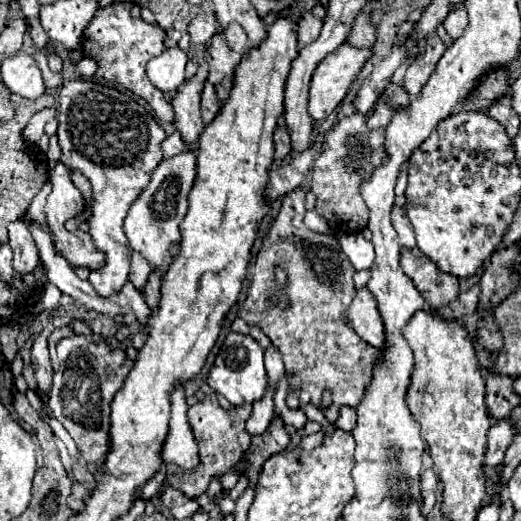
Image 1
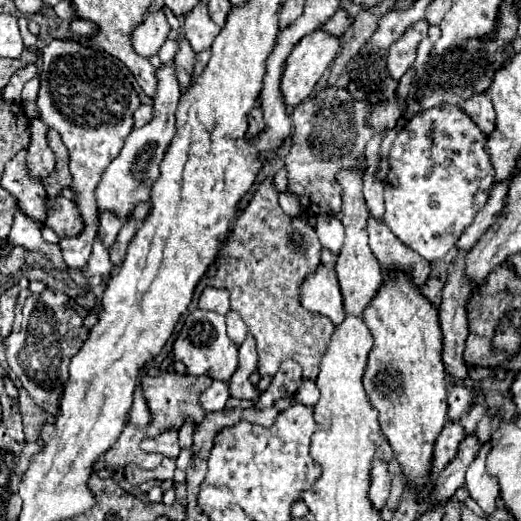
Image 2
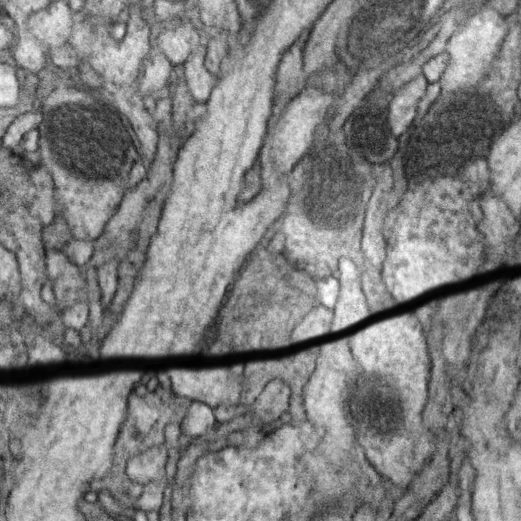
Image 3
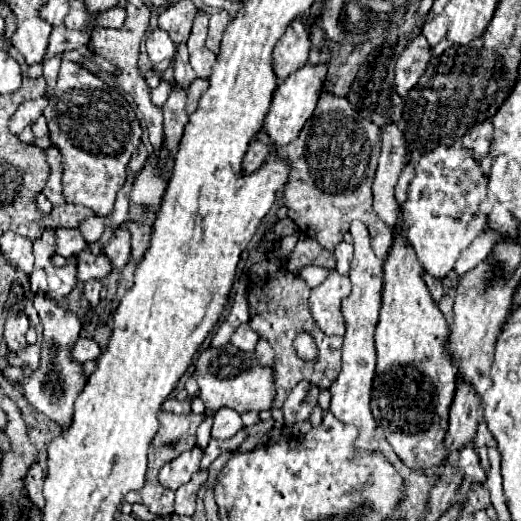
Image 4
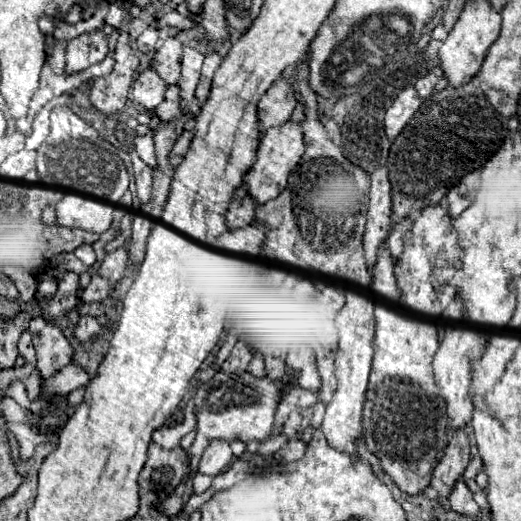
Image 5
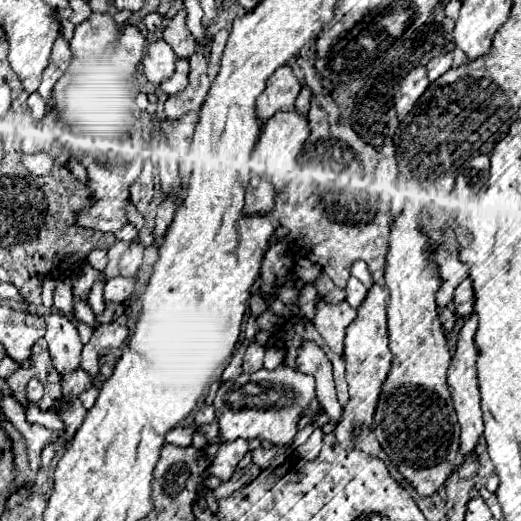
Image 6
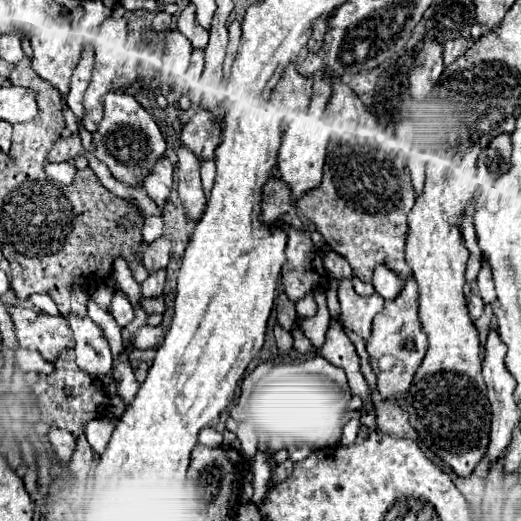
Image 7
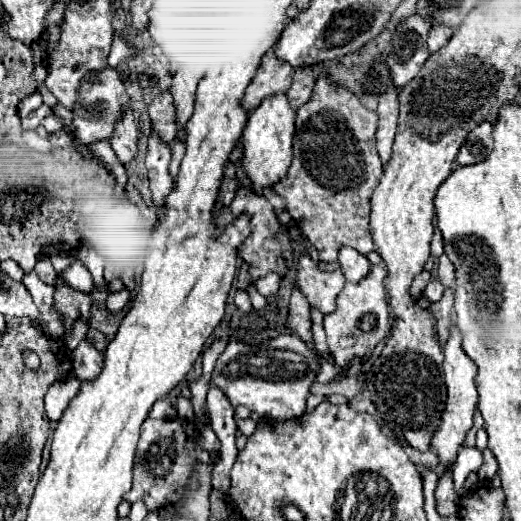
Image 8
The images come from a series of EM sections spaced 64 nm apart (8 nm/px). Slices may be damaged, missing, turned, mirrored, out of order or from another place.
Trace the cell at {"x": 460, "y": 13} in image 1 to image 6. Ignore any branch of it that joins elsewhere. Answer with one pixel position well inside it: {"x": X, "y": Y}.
{"x": 439, "y": 66}

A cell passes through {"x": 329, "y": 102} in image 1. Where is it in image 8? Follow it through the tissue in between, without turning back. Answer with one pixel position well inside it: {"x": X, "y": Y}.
{"x": 267, "y": 138}

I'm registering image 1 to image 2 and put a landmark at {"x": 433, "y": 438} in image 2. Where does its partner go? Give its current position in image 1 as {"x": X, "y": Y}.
{"x": 476, "y": 450}

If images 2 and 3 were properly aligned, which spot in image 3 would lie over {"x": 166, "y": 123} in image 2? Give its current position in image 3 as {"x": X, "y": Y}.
{"x": 164, "y": 181}

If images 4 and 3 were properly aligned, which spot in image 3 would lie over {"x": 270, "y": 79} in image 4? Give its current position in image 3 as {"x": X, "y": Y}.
{"x": 266, "y": 106}

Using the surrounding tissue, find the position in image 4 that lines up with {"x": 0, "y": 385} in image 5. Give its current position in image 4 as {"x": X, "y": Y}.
{"x": 7, "y": 360}

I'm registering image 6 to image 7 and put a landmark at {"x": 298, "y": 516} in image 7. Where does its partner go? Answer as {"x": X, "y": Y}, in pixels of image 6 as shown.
{"x": 258, "y": 520}

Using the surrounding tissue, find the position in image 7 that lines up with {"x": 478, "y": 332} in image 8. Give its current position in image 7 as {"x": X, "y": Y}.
{"x": 517, "y": 348}

